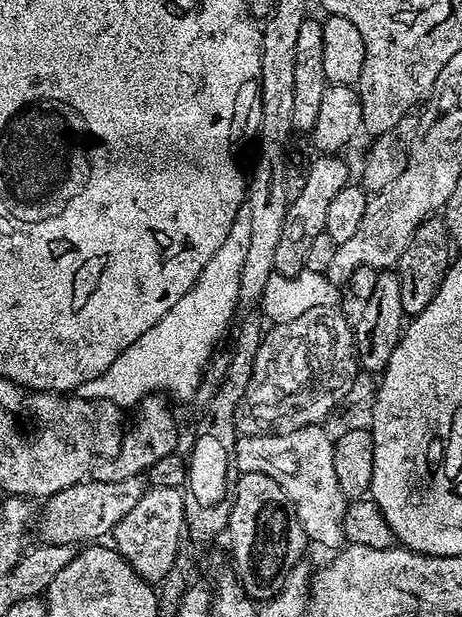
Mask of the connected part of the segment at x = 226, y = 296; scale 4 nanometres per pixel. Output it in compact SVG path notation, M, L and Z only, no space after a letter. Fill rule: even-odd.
M240 212L233 220L233 228L229 228L229 236L225 236L221 248L212 250L209 264L201 268L201 276L197 276L193 288L189 288L189 292L185 292L185 296L181 296L181 300L177 300L177 304L173 304L173 308L169 308L169 312L165 312L165 316L161 316L161 320L157 320L157 324L153 324L153 328L149 328L145 336L137 336L137 340L133 340L133 344L129 344L129 348L125 348L125 352L121 352L121 356L117 356L117 360L113 360L113 364L109 364L109 368L105 368L101 376L81 384L77 391L78 397L97 402L113 402L120 408L128 408L127 406L131 405L134 407L147 395L160 392L172 399L193 397L199 390L203 369L206 368L215 345L222 340L223 333L226 332L227 325L235 314L235 308L240 305L238 288L248 245L249 216Z

